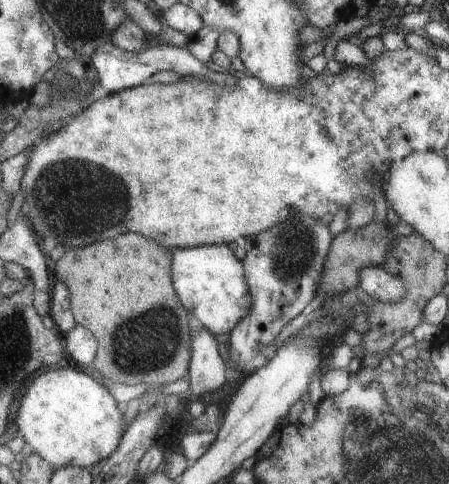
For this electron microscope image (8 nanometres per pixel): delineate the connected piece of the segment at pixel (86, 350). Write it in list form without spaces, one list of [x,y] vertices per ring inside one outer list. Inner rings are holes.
[[[77,323],[64,338],[68,358],[82,365],[93,365],[99,348],[98,338],[93,331]]]

